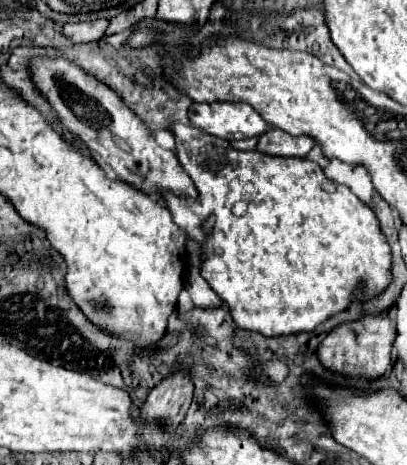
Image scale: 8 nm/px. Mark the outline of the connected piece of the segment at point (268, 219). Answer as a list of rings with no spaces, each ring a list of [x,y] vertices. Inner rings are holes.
[[[173,125],[171,133],[175,135],[177,141],[177,153],[179,153],[179,161],[183,165],[185,171],[189,171],[189,177],[195,181],[195,187],[199,191],[197,199],[179,199],[175,195],[169,193],[169,197],[165,197],[167,201],[167,209],[173,215],[173,221],[193,239],[203,243],[203,267],[201,267],[201,275],[203,279],[211,285],[211,289],[227,303],[235,323],[245,329],[245,331],[255,331],[261,333],[265,337],[281,337],[281,335],[295,335],[295,333],[309,333],[313,331],[317,325],[321,325],[323,321],[327,321],[329,317],[345,311],[355,299],[375,299],[379,293],[383,293],[391,279],[391,247],[387,237],[383,235],[381,227],[379,227],[379,219],[377,215],[347,187],[341,183],[335,183],[331,179],[327,179],[327,175],[323,173],[323,169],[309,159],[299,159],[299,157],[269,157],[257,151],[235,151],[229,147],[229,143],[225,139],[219,137],[209,137],[209,133],[201,133],[201,129],[193,127],[193,125]],[[215,215],[215,227],[213,233],[207,237],[201,231],[203,221]]]

